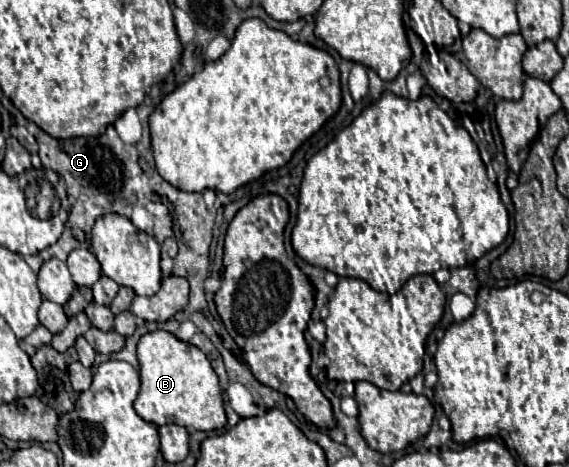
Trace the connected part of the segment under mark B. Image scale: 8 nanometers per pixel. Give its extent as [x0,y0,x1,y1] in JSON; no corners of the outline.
[135,331,227,431]

